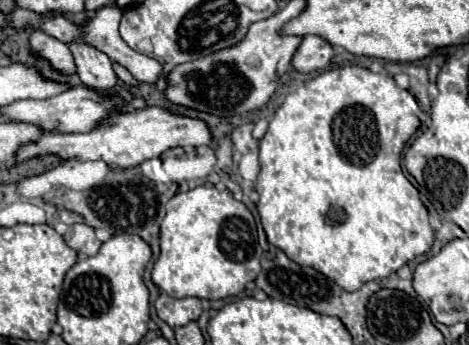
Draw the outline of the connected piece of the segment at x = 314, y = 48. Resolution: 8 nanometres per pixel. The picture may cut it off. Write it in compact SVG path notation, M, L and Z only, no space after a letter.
M308 34L292 58L292 68L298 72L314 72L326 68L334 58L334 48L324 38Z

